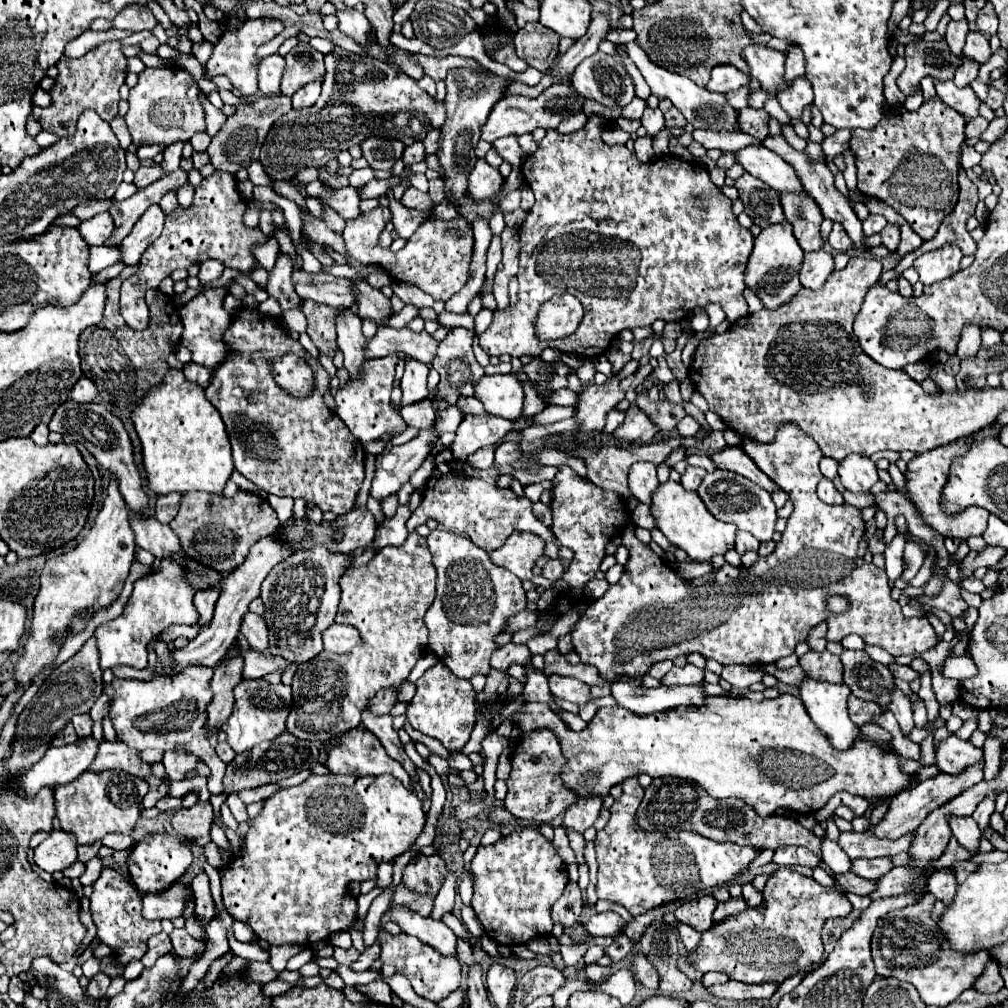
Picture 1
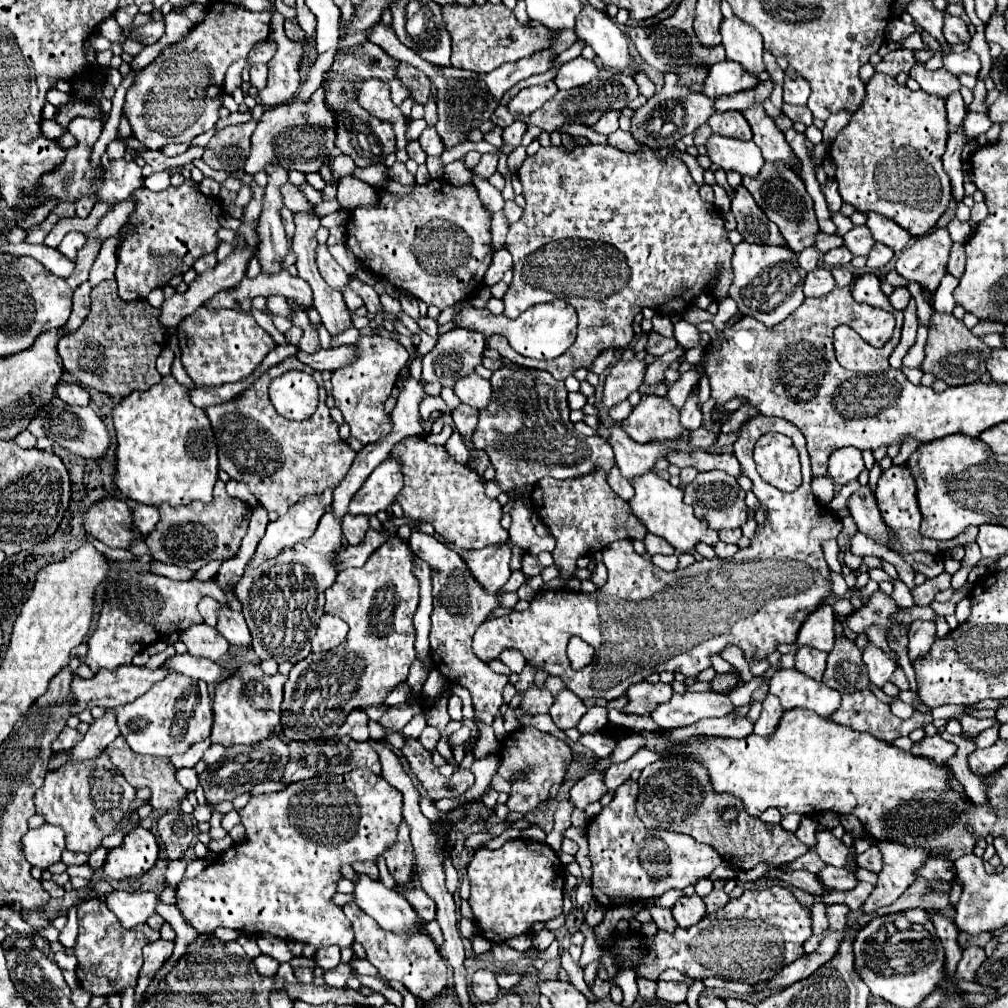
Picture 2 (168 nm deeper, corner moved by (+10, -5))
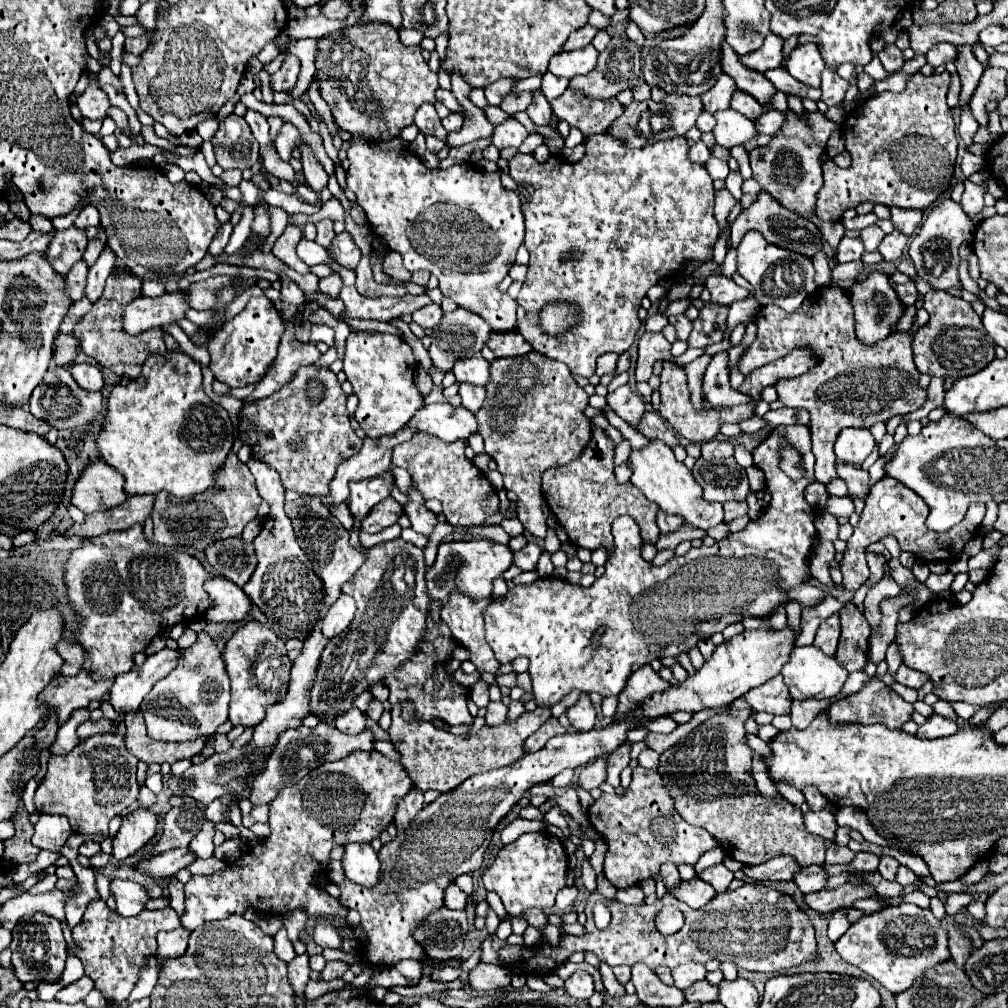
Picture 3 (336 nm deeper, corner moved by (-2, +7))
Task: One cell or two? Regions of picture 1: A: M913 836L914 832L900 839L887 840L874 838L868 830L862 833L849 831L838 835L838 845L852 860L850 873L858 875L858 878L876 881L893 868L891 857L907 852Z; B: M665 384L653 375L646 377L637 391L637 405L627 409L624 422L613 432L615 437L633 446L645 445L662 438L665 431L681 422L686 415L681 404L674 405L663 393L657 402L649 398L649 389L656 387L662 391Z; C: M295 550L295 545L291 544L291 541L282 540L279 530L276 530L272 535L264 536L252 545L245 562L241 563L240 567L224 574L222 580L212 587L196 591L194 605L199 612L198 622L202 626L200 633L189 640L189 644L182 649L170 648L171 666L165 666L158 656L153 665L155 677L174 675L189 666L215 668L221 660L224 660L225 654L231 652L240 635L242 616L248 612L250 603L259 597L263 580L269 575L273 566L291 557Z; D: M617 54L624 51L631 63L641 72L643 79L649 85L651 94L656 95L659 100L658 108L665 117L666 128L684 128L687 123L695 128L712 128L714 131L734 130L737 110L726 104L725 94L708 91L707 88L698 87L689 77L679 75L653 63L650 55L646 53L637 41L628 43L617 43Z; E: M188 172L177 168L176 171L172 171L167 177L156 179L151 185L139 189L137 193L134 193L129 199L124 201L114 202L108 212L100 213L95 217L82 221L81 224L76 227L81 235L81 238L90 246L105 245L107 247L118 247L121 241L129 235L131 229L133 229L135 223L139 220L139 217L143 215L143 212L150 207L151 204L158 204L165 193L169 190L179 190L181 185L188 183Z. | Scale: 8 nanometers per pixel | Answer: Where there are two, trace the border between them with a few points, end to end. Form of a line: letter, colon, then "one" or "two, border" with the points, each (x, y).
A: two, border (890, 857), (857, 857), (851, 859)
B: two, border (637, 406), (658, 426), (655, 436), (657, 438)
C: two, border (221, 581), (221, 589), (214, 605), (212, 616), (202, 626)
D: two, border (660, 100), (663, 97), (667, 98), (687, 122)
E: two, border (108, 211), (112, 219), (113, 228), (102, 242), (103, 244)

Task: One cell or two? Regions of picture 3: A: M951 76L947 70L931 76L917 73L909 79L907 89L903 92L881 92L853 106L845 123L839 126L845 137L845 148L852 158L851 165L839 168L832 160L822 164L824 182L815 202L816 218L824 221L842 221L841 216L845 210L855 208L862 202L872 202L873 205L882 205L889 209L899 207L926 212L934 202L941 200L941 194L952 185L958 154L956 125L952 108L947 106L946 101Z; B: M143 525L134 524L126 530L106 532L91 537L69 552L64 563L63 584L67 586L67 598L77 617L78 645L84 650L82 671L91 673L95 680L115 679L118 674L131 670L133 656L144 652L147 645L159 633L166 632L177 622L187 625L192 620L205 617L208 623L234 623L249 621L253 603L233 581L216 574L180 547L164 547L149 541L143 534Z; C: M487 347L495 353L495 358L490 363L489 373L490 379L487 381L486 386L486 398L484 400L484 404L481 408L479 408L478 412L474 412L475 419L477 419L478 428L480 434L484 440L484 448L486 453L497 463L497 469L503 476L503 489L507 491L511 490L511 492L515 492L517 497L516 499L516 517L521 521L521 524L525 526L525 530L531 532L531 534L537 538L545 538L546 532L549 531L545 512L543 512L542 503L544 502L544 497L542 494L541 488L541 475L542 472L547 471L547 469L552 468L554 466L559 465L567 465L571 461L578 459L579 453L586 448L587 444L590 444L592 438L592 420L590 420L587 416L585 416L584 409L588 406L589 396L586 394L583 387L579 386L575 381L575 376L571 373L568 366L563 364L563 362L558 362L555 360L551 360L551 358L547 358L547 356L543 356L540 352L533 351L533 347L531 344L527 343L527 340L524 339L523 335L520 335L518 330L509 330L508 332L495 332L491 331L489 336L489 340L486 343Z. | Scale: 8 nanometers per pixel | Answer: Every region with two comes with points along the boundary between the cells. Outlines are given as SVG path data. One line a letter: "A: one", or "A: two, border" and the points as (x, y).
A: one
B: two, border (217, 574), (203, 585), (207, 594), (204, 615)
C: two, border (532, 351), (528, 351), (524, 355), (495, 357)

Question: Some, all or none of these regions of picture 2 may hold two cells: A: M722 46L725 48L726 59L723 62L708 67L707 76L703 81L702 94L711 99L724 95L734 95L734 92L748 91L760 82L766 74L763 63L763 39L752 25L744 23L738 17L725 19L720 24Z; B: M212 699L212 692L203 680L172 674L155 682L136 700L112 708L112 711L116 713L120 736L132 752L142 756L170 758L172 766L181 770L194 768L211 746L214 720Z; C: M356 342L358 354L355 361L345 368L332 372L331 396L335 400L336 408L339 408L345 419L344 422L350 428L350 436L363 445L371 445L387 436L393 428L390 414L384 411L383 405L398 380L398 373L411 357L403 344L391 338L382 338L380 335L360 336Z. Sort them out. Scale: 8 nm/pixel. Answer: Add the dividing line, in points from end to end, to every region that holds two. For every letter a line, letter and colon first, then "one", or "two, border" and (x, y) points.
A: two, border (725, 59), (739, 63), (747, 71), (760, 77)
B: two, border (209, 737), (193, 743), (183, 753), (173, 754), (169, 757)
C: one

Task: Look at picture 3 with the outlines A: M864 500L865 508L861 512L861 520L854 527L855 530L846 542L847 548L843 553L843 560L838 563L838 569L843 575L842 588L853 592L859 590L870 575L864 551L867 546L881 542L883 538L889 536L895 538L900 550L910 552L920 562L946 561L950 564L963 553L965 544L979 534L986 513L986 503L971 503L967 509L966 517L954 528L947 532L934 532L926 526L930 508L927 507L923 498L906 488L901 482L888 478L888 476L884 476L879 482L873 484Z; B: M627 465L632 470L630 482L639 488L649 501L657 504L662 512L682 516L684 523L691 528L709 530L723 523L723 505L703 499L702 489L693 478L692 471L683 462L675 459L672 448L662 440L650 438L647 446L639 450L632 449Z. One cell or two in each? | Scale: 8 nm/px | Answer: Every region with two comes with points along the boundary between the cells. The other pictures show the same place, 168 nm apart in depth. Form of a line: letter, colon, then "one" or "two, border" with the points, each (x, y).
A: one
B: one

